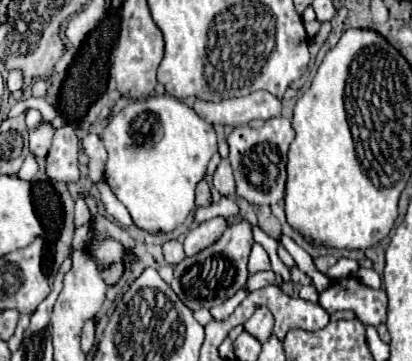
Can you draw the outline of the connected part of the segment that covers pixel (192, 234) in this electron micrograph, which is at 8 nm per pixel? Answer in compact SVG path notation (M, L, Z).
M212 218L208 222L202 222L198 224L196 228L192 228L184 240L184 252L186 256L194 256L196 252L212 246L218 238L220 238L220 232L224 232L224 228L228 226L228 222L224 218Z

